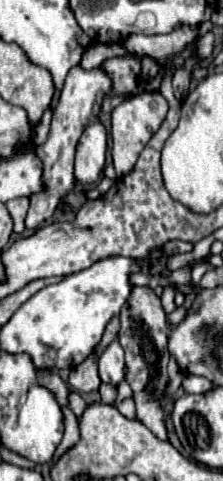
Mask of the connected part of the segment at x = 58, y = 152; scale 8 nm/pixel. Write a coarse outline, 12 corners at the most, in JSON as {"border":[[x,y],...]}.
{"border":[[74,67],[60,91],[30,195],[26,229],[38,229],[74,191],[74,153],[94,103],[110,93],[100,69]]}

